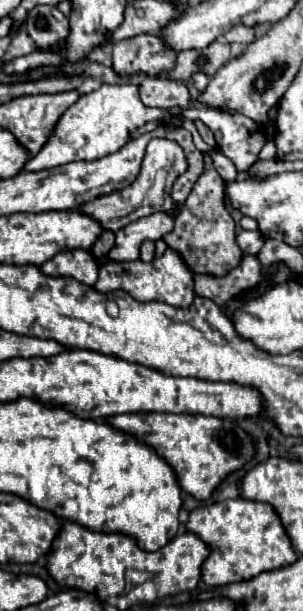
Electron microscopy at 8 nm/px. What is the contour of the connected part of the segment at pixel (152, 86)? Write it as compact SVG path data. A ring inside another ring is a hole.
M145 77L139 83L141 101L147 107L189 107L191 95L187 85L167 77Z

